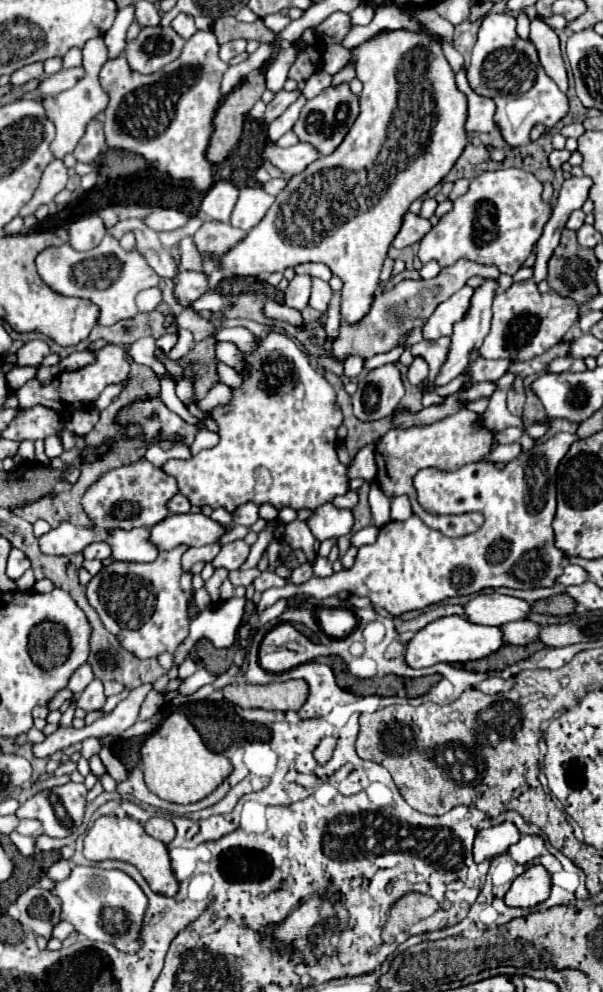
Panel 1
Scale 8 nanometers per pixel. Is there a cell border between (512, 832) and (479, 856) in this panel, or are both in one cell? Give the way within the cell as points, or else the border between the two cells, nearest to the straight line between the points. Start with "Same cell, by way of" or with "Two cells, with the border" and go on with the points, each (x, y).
Same cell, by way of (494, 844)

